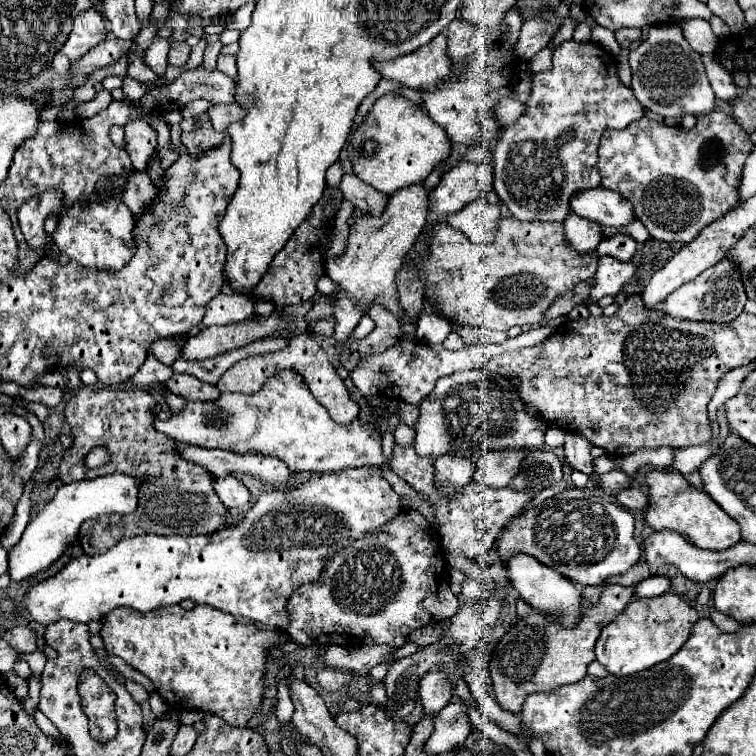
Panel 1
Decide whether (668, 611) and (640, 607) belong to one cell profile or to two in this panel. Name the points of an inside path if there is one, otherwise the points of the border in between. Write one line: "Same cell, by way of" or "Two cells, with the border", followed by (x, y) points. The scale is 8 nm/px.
Same cell, by way of (644, 602)

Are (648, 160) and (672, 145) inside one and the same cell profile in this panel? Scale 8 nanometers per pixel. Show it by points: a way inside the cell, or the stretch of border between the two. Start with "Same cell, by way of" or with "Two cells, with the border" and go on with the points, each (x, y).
Same cell, by way of (656, 162)

